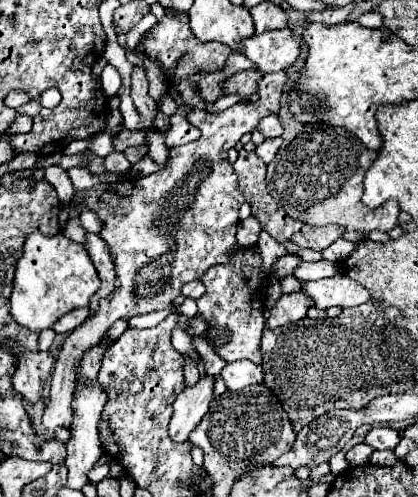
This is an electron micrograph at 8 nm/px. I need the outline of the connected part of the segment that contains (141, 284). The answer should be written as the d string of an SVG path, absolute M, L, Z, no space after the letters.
M286 70L274 72L274 74L264 74L262 80L258 82L258 100L248 102L248 104L236 104L220 114L210 114L204 110L192 110L186 114L188 122L196 126L202 132L202 138L184 146L176 146L170 150L170 168L164 168L160 172L154 172L144 178L128 178L118 184L100 184L92 190L78 192L76 196L82 200L84 208L96 210L98 218L102 220L102 232L100 236L108 242L110 250L116 254L116 280L118 286L116 290L100 300L100 310L88 318L82 326L78 326L72 334L68 334L60 356L54 364L54 374L52 374L52 390L50 390L50 404L46 406L44 412L44 426L48 430L56 430L58 426L70 424L72 422L72 392L76 386L76 370L78 370L78 360L80 356L98 346L100 336L118 320L118 318L132 318L136 314L146 314L154 310L164 310L170 308L172 302L180 296L180 290L186 282L198 280L204 276L204 272L210 266L216 264L226 264L230 262L230 254L236 250L236 228L238 228L238 210L244 204L244 196L240 194L236 186L236 172L228 164L226 152L238 144L242 134L252 132L258 124L260 118L268 114L278 114L282 108L282 94L292 90L294 80L286 74Z

